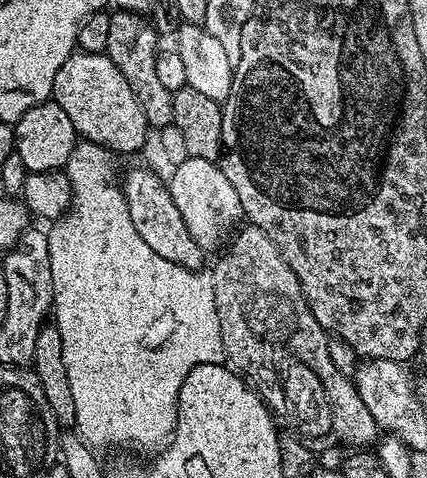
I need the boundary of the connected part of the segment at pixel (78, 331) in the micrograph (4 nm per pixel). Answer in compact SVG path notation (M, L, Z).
M82 139L76 140L67 160L65 171L71 184L71 207L46 230L49 267L53 275L53 323L61 331L61 355L65 355L65 375L69 375L69 388L73 395L74 428L79 436L95 451L111 449L114 445L120 445L123 449L158 450L175 432L175 423L179 420L179 392L185 375L189 375L189 371L198 365L218 365L224 360L221 323L215 306L214 289L187 289L187 281L183 278L186 277L185 270L157 255L157 251L141 239L137 227L133 227L133 219L129 219L129 207L122 188L118 184L111 185L111 160L112 154L103 146Z

